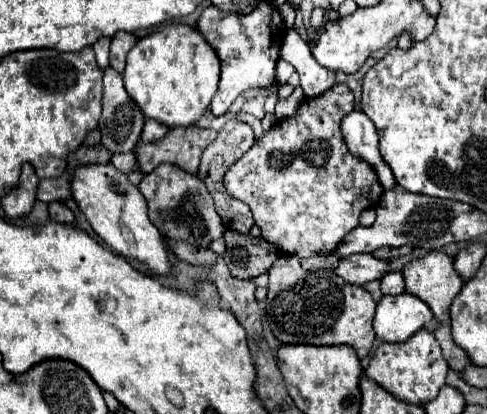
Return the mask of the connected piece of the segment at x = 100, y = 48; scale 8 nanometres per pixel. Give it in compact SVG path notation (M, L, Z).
M99 38L93 46L95 56L97 56L97 64L101 70L109 66L109 42L111 42L111 38Z

